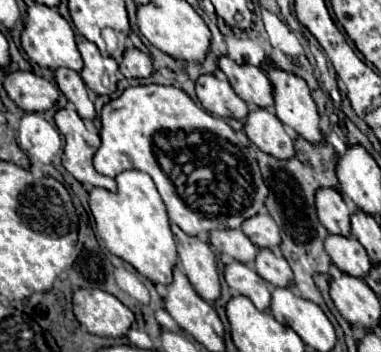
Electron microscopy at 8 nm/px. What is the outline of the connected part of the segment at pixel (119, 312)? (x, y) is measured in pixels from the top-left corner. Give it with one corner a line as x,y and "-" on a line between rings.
78,288
72,306
78,322
96,336
124,336
134,322
134,314
118,298
98,288

